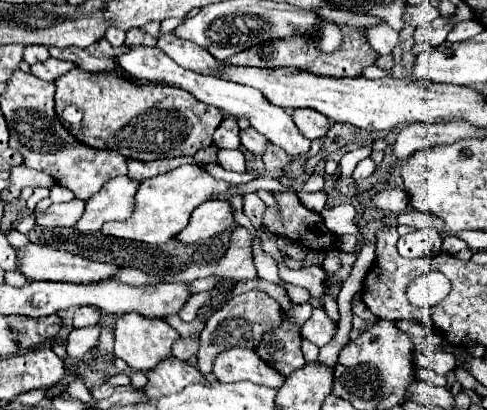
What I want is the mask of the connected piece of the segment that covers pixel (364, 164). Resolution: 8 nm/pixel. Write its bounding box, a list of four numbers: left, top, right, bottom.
[352,158,376,184]

